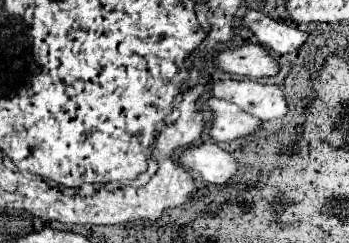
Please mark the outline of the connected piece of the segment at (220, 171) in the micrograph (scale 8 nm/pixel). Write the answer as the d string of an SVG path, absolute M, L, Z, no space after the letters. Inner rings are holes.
M206 142L194 148L186 148L178 160L184 168L198 172L210 184L228 184L236 172L238 162L220 146Z

